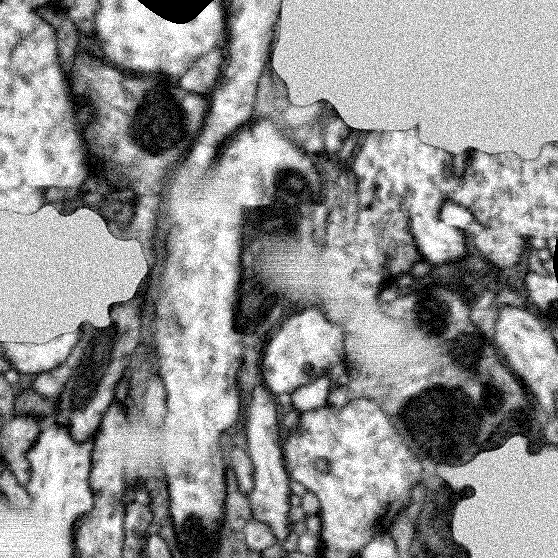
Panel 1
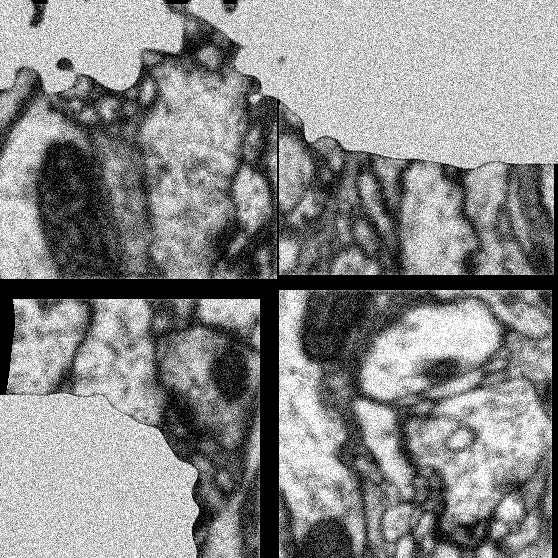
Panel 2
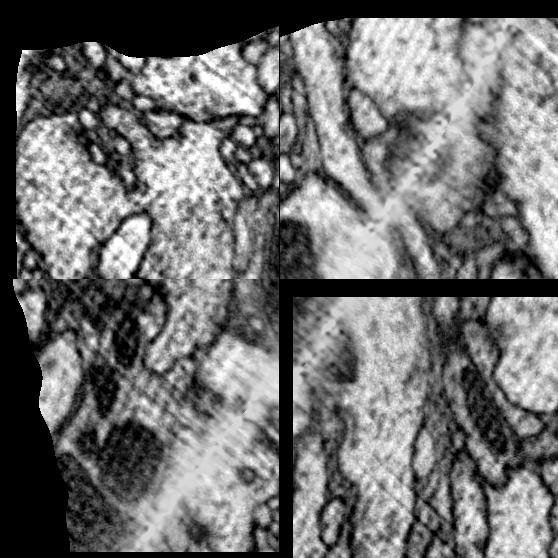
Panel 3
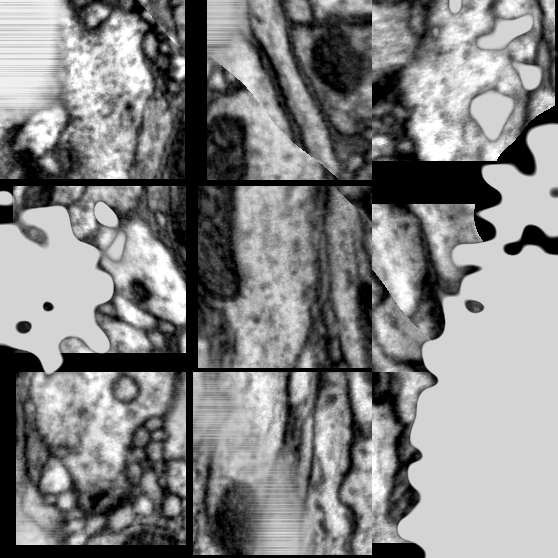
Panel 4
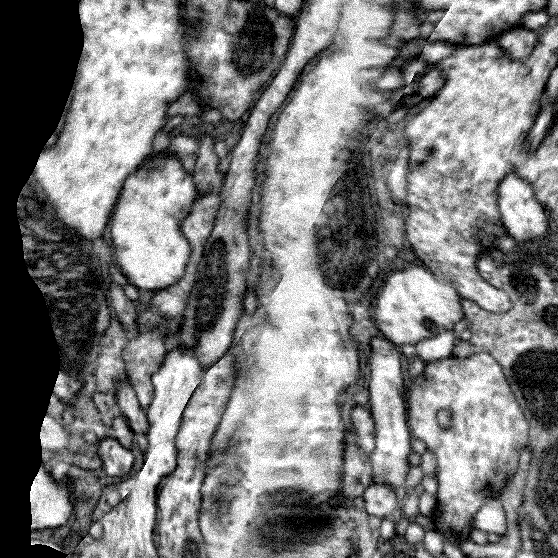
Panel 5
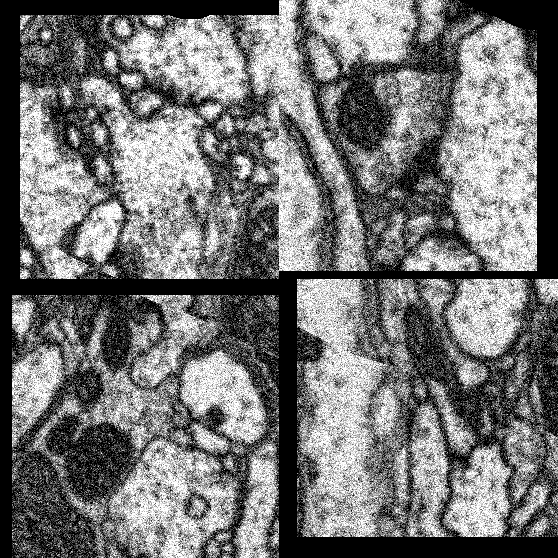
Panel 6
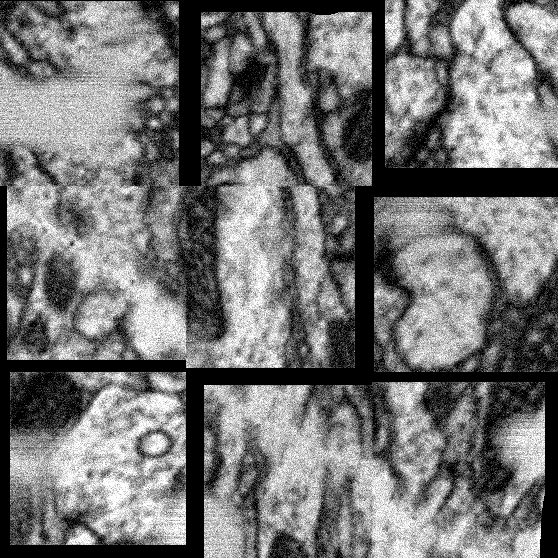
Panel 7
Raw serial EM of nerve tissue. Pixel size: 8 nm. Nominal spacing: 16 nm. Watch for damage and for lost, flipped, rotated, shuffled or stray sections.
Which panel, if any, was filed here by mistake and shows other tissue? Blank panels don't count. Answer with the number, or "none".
none

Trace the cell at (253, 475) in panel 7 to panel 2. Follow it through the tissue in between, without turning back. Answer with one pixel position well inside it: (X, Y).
(369, 470)

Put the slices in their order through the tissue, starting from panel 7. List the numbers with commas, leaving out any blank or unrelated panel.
7, 2, 4, 6, 5, 1, 3

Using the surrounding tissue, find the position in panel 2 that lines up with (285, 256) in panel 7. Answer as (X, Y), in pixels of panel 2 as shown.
(254, 547)

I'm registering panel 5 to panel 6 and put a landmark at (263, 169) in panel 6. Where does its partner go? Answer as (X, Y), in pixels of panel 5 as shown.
(388, 76)

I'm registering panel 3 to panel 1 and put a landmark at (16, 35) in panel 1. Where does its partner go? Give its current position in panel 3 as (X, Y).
(542, 59)

